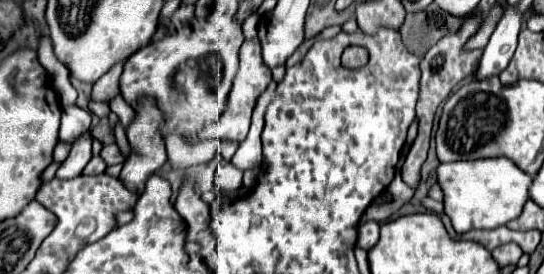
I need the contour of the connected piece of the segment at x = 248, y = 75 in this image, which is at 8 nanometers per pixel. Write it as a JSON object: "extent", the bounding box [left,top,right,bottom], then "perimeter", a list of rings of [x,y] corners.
{"extent":[200,37,272,141],"perimeter":[[[258,37],[254,39],[246,39],[242,49],[240,49],[240,69],[238,69],[238,77],[234,79],[234,89],[230,91],[230,101],[226,107],[226,113],[220,117],[218,123],[206,127],[202,131],[200,139],[218,139],[218,141],[244,141],[248,135],[248,127],[250,127],[250,117],[252,117],[252,109],[256,105],[258,95],[268,87],[268,83],[272,81],[272,73],[266,67],[266,63],[262,61],[262,47]]]}

